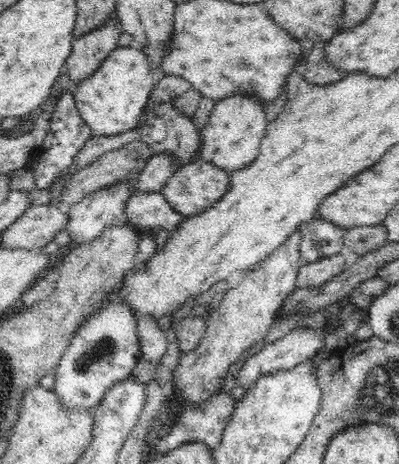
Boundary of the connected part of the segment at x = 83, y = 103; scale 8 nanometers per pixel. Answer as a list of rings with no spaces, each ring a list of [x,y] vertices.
[[[117,47],[87,78],[73,84],[72,95],[82,119],[95,135],[116,135],[139,127],[136,124],[145,115],[144,106],[149,100],[157,80],[148,56],[132,47]]]

